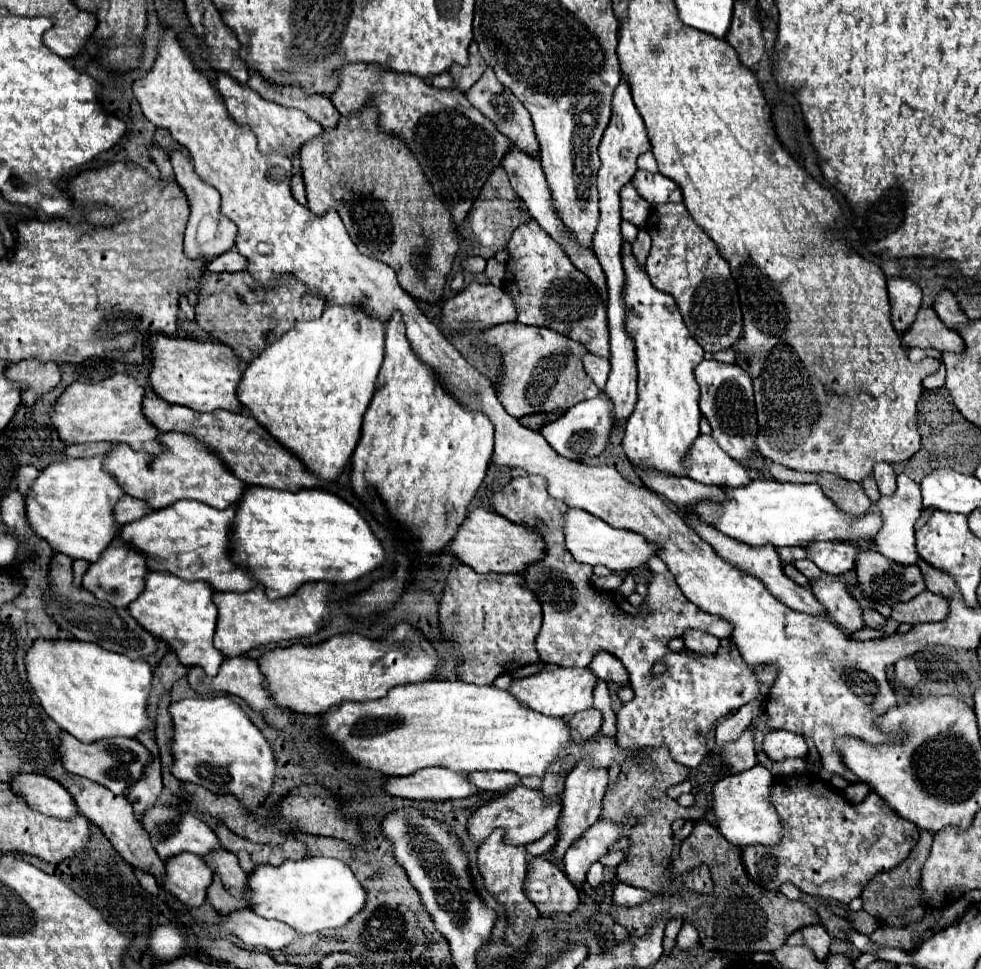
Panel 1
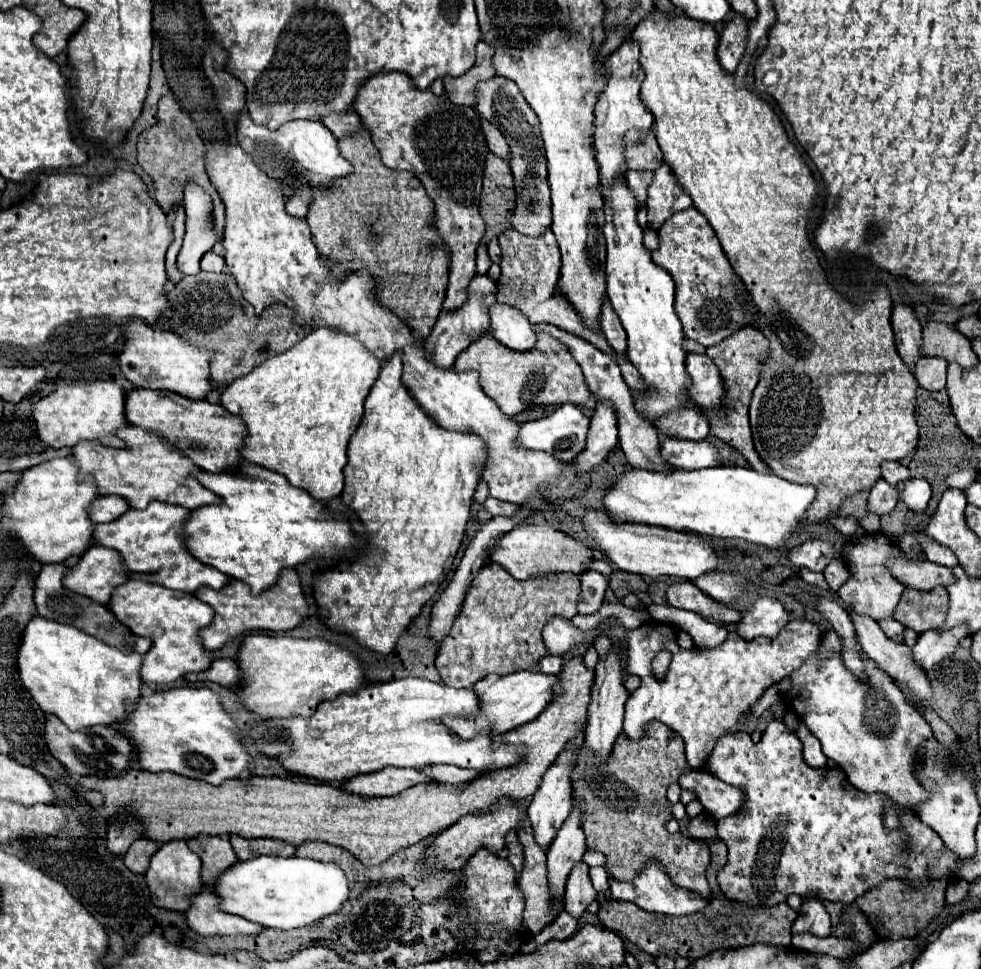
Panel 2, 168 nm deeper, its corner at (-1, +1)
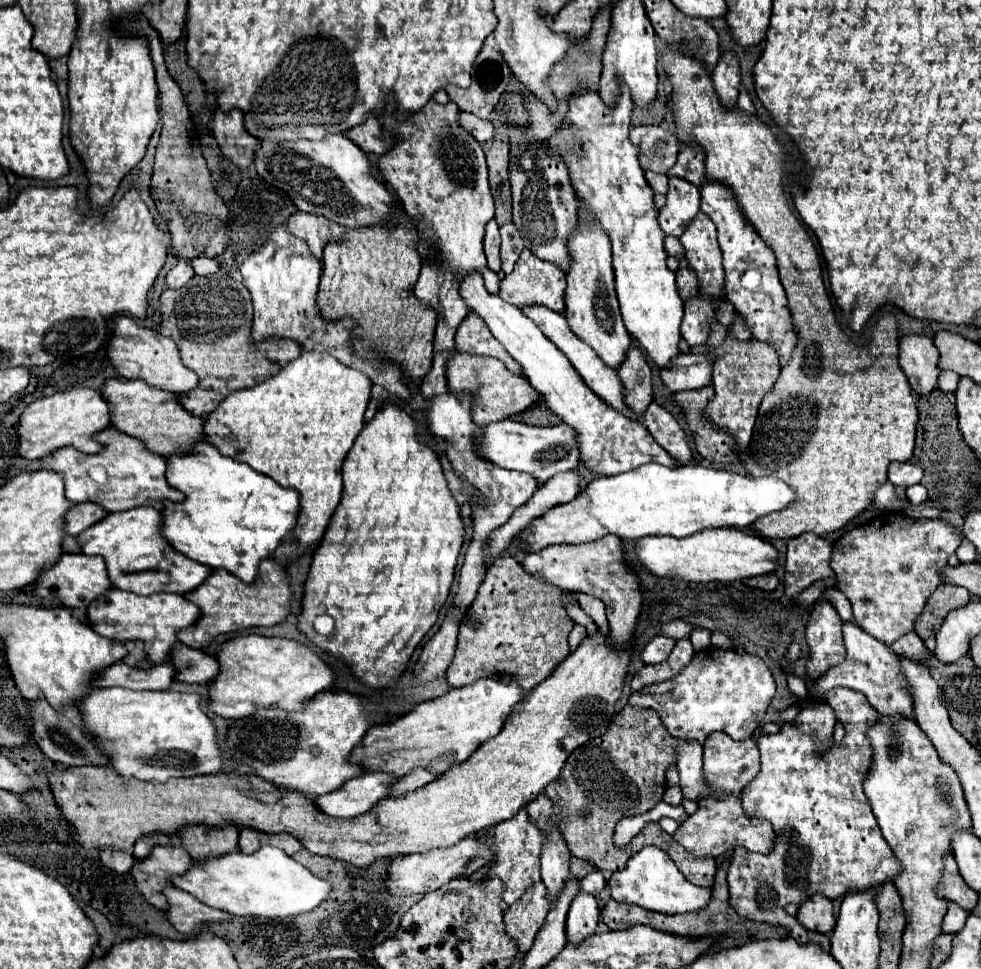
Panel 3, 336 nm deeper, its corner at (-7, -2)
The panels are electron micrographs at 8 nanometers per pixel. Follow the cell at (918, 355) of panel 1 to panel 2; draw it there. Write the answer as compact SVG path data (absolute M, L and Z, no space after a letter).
M921 356L913 366L913 374L915 374L921 388L925 388L925 390L941 390L941 388L945 388L947 360Z

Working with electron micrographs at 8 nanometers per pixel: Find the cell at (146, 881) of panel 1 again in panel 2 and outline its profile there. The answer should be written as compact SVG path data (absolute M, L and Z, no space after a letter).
M139 838L131 844L131 848L127 850L127 854L123 856L125 860L125 866L135 872L135 874L141 874L149 868L149 858L157 852L157 842L149 840L149 838Z

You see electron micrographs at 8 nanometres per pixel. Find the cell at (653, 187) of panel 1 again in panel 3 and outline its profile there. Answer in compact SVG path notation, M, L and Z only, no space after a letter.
M669 177L667 203L659 211L659 225L667 235L681 237L683 229L699 213L699 189L679 177Z

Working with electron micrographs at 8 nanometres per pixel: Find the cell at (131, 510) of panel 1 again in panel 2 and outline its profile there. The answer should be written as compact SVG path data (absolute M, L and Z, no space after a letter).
M103 496L99 500L93 502L91 508L91 520L95 524L107 524L117 520L121 514L125 514L129 510L129 502L121 496Z

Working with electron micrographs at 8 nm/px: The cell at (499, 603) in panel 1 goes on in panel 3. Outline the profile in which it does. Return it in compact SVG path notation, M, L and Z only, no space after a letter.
M497 557L487 567L487 575L479 587L479 593L459 625L459 643L447 669L447 683L451 687L465 687L475 683L475 679L491 677L499 681L515 681L517 685L523 685L523 689L531 691L537 683L549 677L555 665L559 665L569 655L567 635L575 623L567 615L561 595L563 593L555 589L555 585L539 581L539 577L531 577L531 573L519 565L517 557Z

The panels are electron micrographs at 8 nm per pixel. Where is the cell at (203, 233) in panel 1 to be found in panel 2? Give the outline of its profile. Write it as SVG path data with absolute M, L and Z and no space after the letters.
M187 182L183 204L187 212L187 228L183 248L177 256L177 268L183 274L197 274L201 270L199 262L203 254L217 244L217 230L213 226L213 198L209 198L209 194L195 182Z

